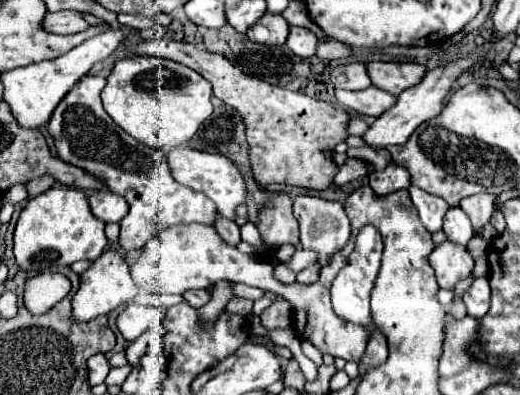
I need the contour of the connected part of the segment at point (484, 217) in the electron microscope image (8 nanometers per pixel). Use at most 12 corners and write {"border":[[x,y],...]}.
{"border":[[482,193],[462,199],[474,233],[490,221],[494,195]]}

